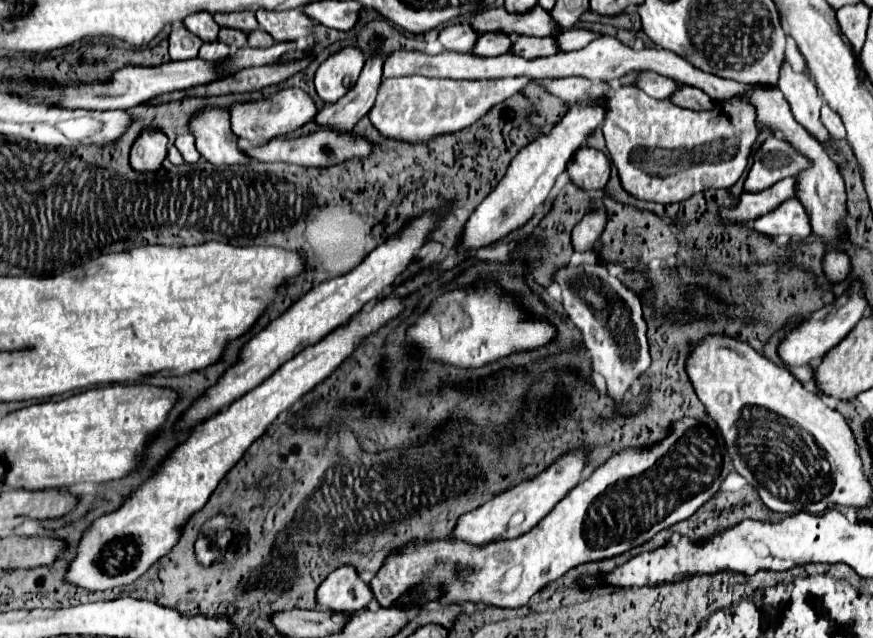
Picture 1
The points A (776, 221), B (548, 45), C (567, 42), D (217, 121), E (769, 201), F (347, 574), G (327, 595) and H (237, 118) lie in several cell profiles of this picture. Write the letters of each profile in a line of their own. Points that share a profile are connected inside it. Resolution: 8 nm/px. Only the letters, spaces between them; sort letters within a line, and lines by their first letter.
A
B
C
D
E
F G
H

